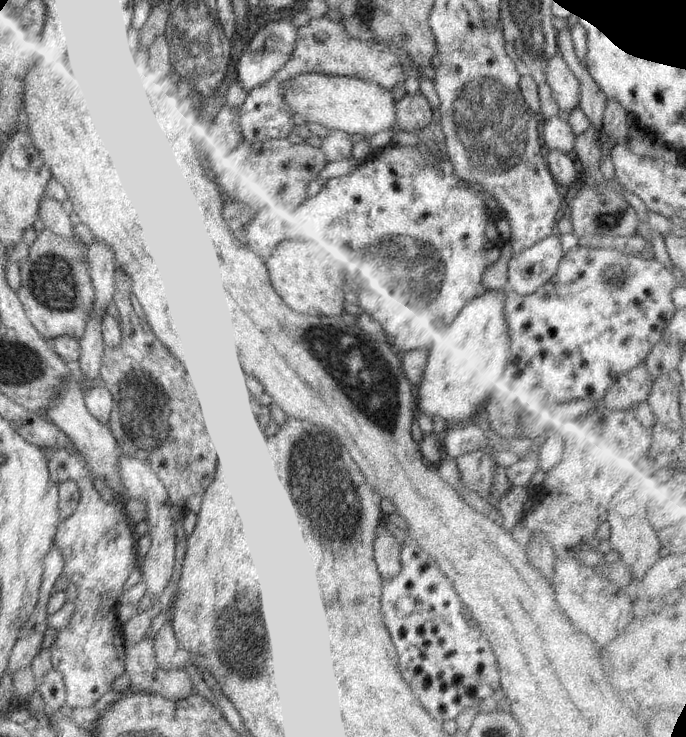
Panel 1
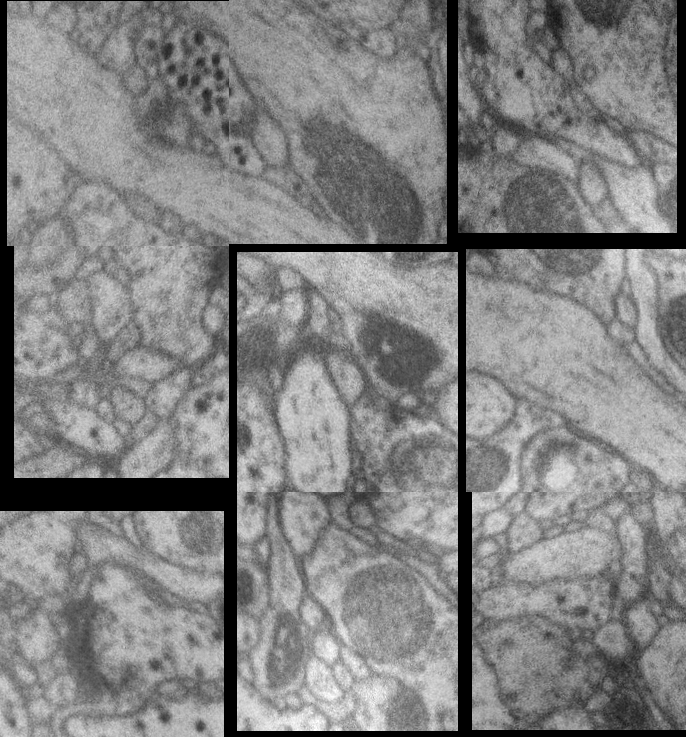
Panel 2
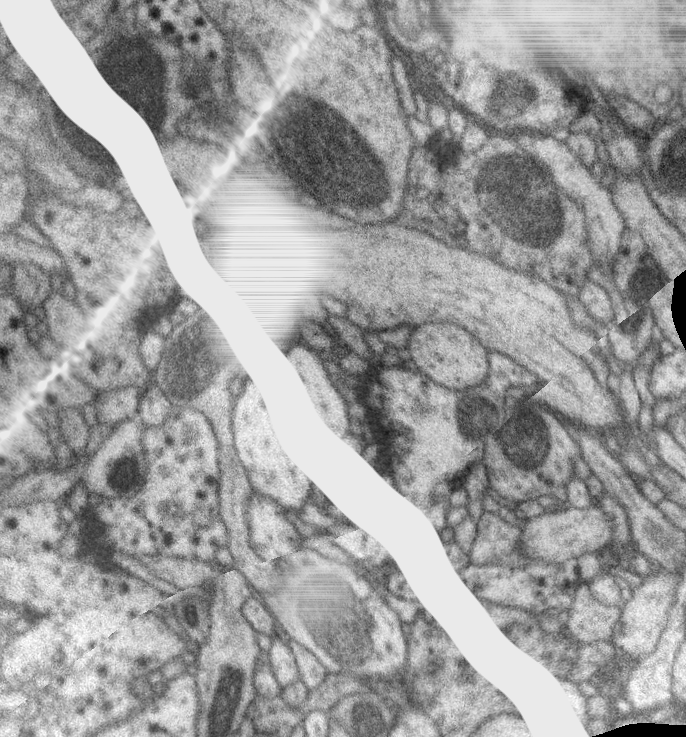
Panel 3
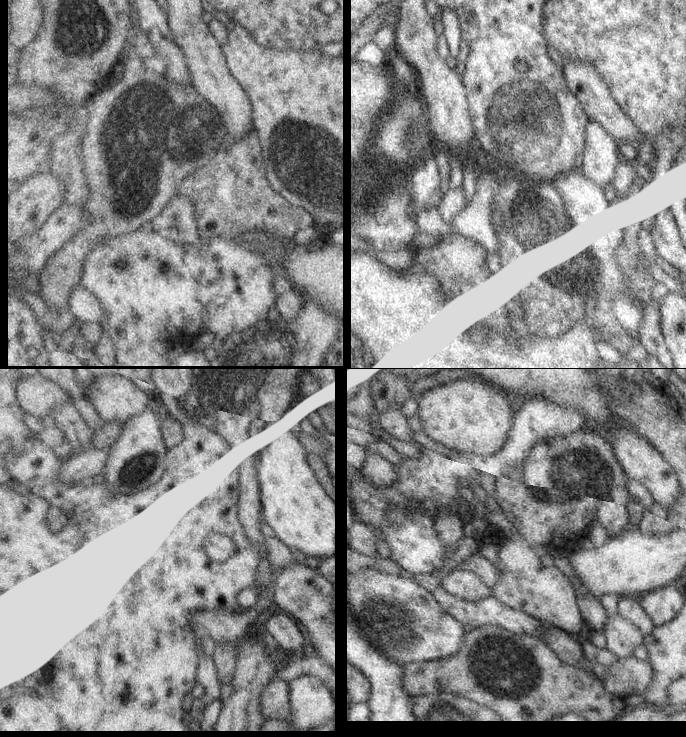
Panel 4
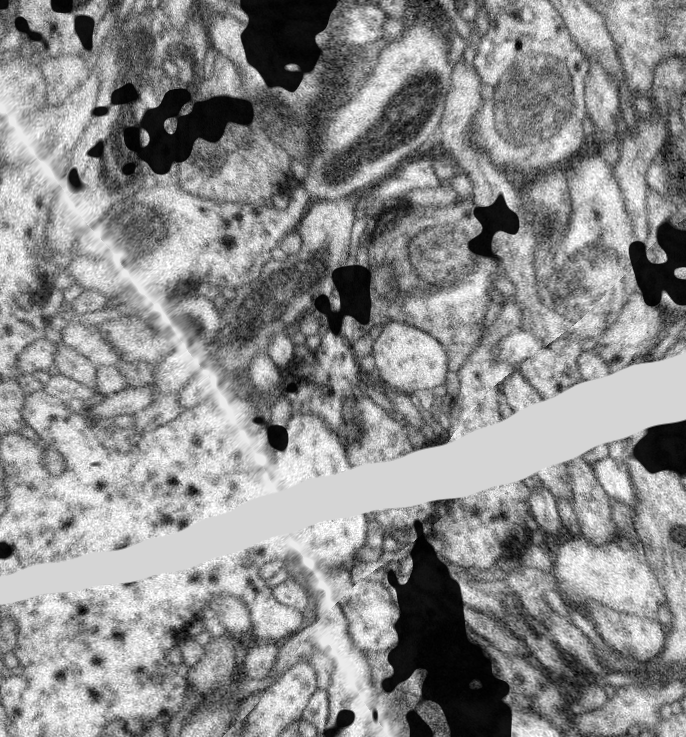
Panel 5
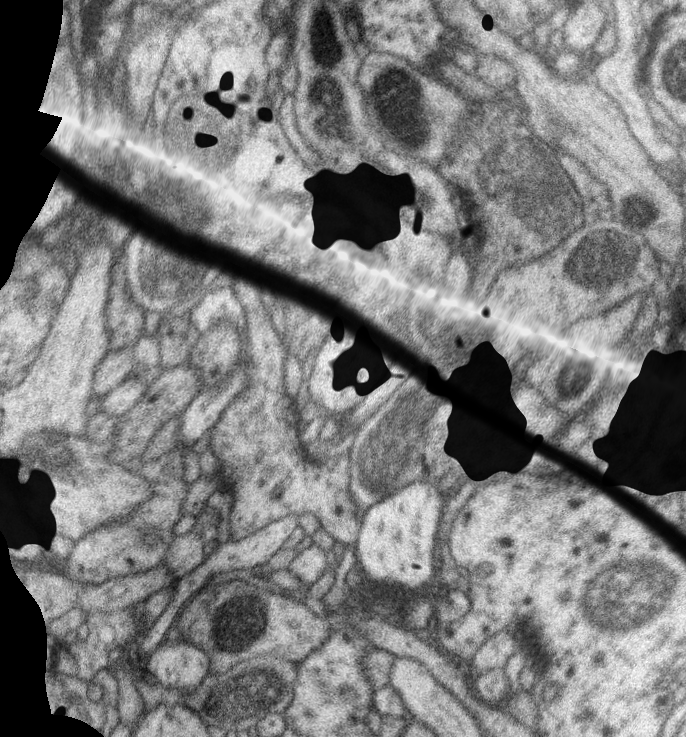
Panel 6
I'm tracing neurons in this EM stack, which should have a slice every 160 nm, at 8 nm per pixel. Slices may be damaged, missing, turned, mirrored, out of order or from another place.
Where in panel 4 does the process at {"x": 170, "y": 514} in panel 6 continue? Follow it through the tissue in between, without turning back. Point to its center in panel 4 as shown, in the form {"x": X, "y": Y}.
{"x": 662, "y": 605}

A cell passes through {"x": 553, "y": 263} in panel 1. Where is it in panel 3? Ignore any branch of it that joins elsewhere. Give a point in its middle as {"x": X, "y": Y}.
{"x": 273, "y": 537}

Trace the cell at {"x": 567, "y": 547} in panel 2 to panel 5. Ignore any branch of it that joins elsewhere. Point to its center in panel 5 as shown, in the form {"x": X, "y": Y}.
{"x": 622, "y": 580}

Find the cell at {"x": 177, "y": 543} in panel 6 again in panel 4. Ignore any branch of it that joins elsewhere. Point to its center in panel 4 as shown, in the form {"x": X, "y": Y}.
{"x": 622, "y": 638}

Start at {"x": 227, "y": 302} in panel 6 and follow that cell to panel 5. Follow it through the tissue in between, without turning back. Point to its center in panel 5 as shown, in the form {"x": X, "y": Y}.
{"x": 518, "y": 348}

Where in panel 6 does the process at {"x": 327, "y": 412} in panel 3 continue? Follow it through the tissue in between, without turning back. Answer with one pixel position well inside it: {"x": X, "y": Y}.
{"x": 397, "y": 545}

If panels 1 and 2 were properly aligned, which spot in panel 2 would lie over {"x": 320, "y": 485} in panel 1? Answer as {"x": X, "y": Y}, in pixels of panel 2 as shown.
{"x": 379, "y": 212}

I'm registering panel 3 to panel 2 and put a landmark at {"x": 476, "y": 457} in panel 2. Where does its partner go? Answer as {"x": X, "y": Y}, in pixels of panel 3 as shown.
{"x": 464, "y": 407}

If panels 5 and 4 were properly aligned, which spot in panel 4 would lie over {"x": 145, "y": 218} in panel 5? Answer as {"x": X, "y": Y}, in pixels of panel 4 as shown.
{"x": 147, "y": 255}

